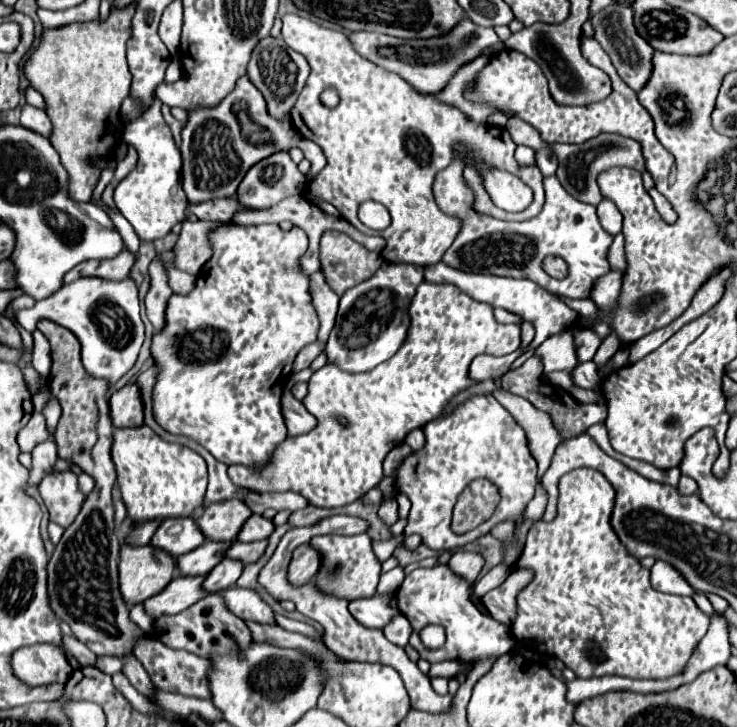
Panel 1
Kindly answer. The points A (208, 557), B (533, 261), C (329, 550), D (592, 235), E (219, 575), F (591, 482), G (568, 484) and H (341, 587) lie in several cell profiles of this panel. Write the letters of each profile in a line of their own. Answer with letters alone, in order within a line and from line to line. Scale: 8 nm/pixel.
A
B D
C H
E
F G

